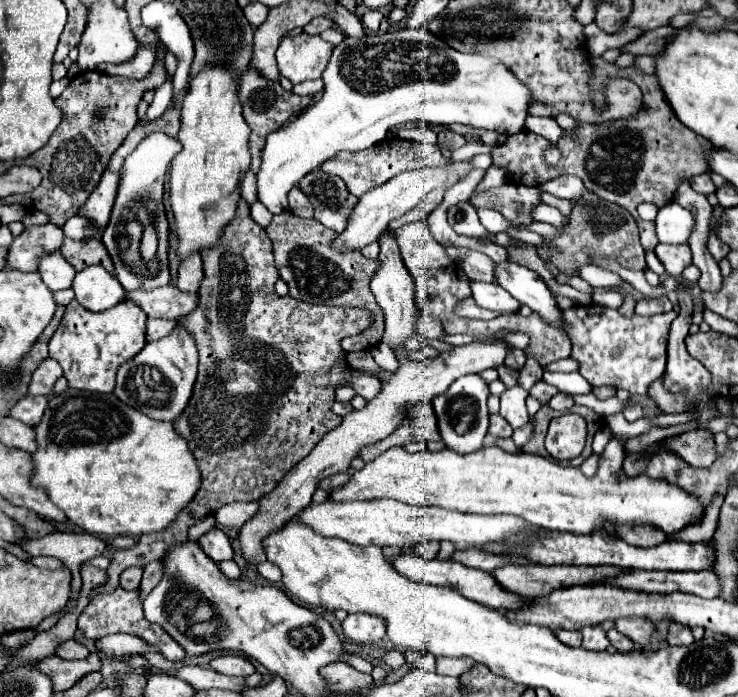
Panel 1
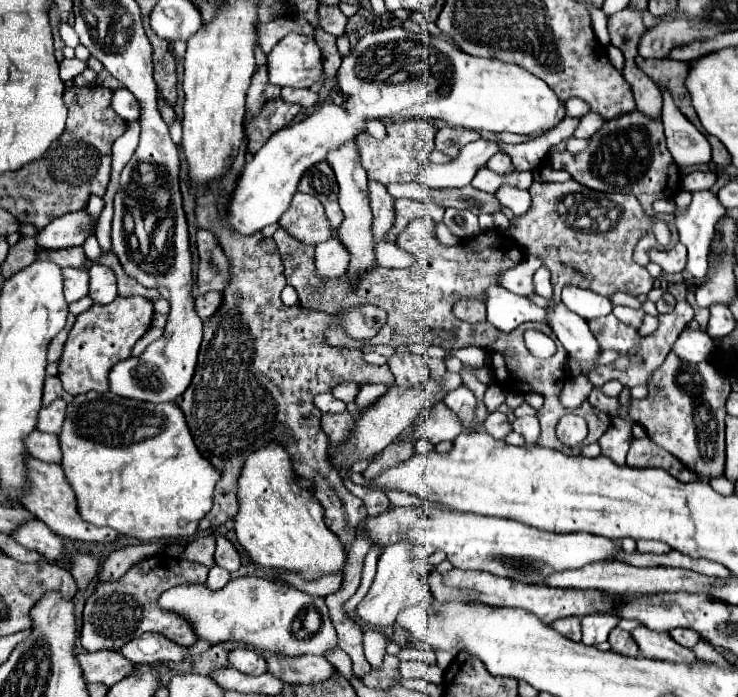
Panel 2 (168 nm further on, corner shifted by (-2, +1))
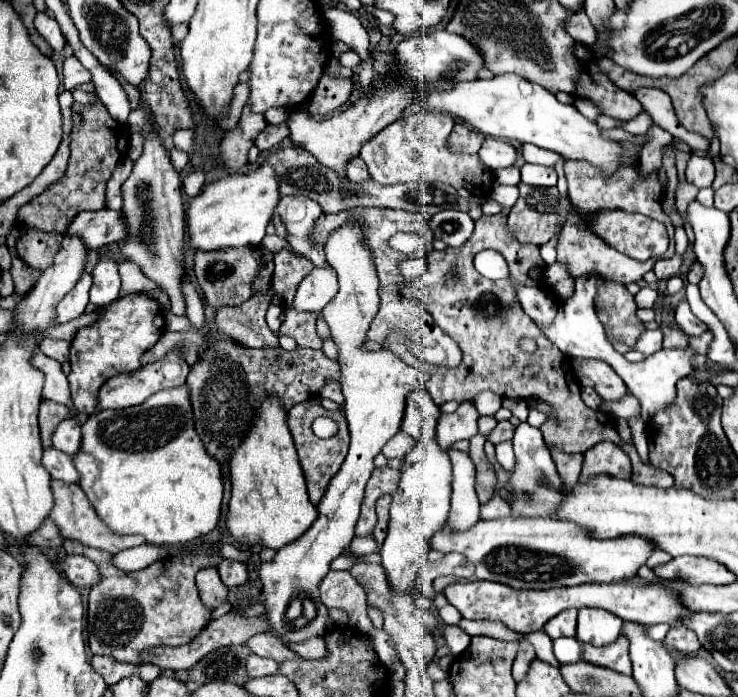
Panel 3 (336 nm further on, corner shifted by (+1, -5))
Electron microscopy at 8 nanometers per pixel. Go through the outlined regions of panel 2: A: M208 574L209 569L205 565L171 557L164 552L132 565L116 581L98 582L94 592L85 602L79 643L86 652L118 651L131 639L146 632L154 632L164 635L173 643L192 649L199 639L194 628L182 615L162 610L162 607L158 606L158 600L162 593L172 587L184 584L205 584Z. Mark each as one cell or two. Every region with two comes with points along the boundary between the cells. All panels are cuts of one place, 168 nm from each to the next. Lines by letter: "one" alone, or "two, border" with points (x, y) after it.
A: one

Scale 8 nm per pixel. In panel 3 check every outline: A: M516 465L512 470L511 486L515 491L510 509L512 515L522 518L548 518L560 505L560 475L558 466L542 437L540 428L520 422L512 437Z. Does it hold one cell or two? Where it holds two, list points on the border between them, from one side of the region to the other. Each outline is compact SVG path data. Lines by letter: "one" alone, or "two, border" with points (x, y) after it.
A: one

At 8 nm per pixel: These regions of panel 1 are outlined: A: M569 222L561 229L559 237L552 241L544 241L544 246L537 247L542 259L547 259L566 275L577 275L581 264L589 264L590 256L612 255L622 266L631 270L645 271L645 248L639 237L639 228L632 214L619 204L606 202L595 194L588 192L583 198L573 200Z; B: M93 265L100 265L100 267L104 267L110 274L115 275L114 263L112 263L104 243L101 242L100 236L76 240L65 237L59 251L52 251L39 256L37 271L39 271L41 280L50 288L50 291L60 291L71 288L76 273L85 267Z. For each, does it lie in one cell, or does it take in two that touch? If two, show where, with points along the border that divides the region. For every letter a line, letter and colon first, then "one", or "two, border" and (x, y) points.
A: one
B: two, border (60, 250), (60, 253), (76, 272)

